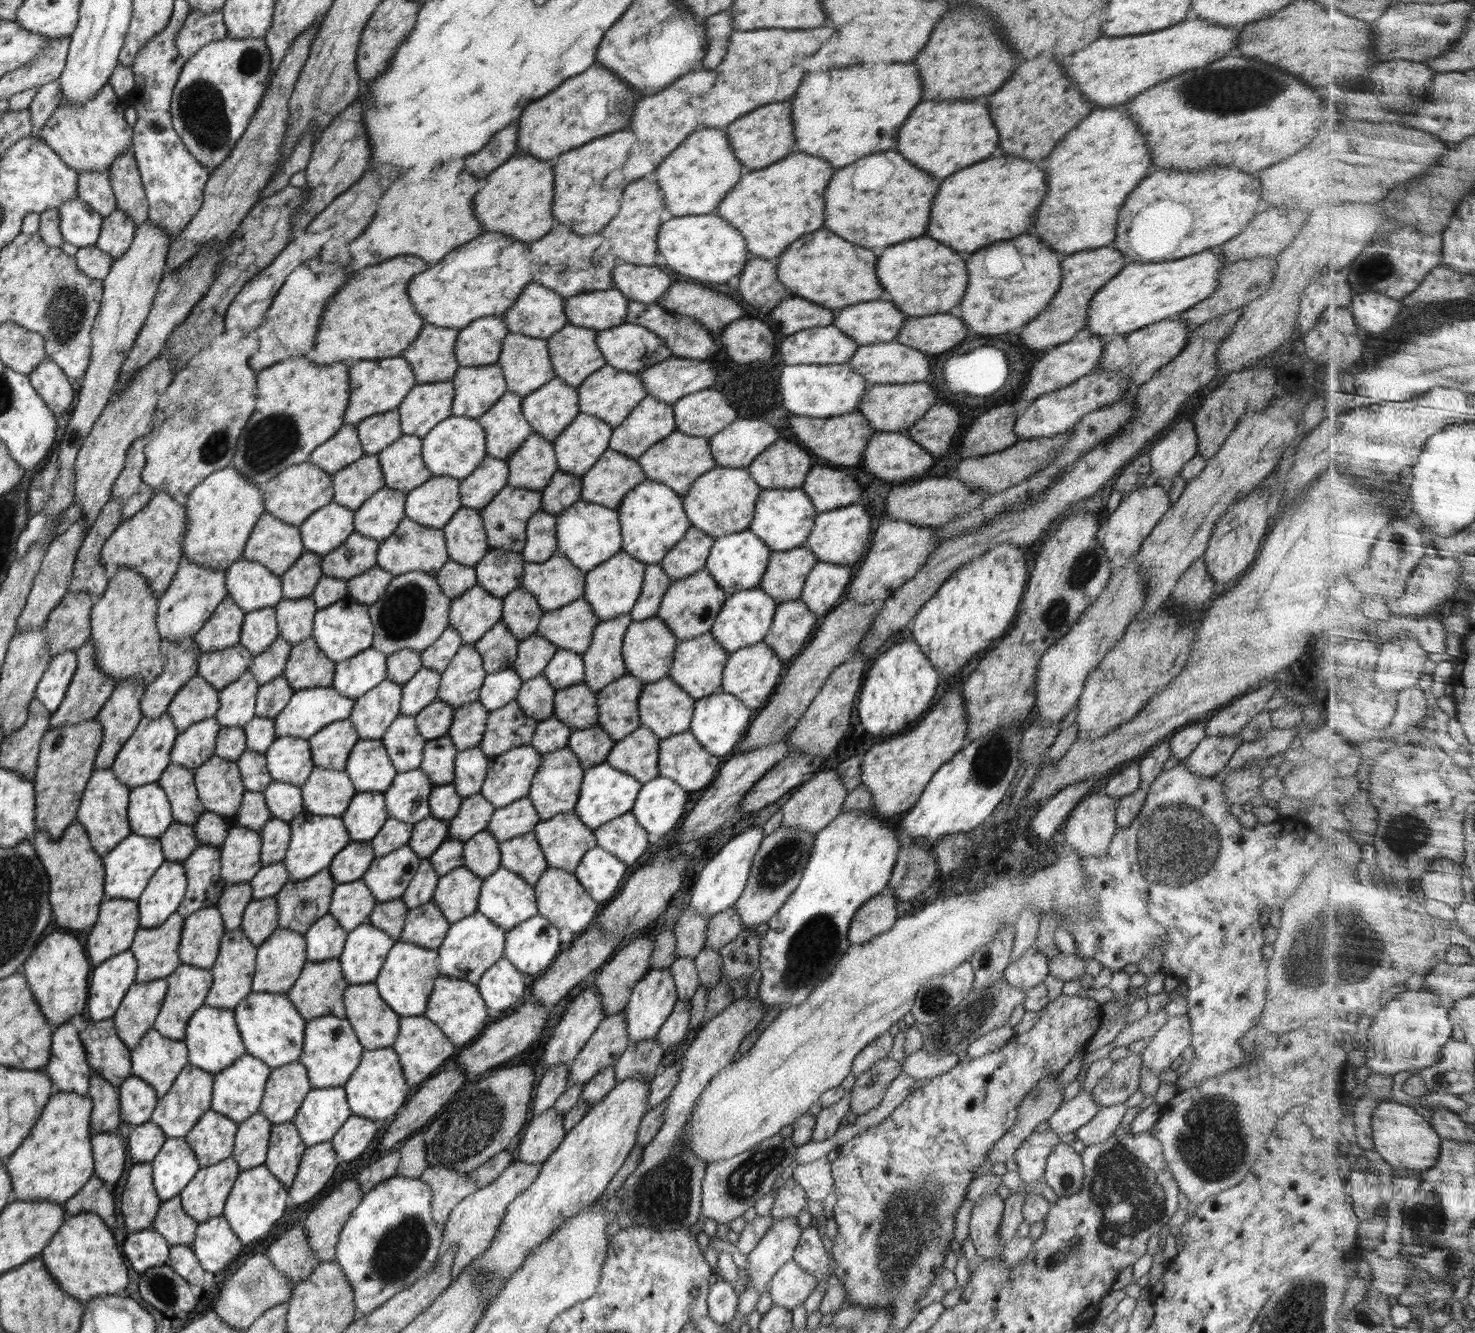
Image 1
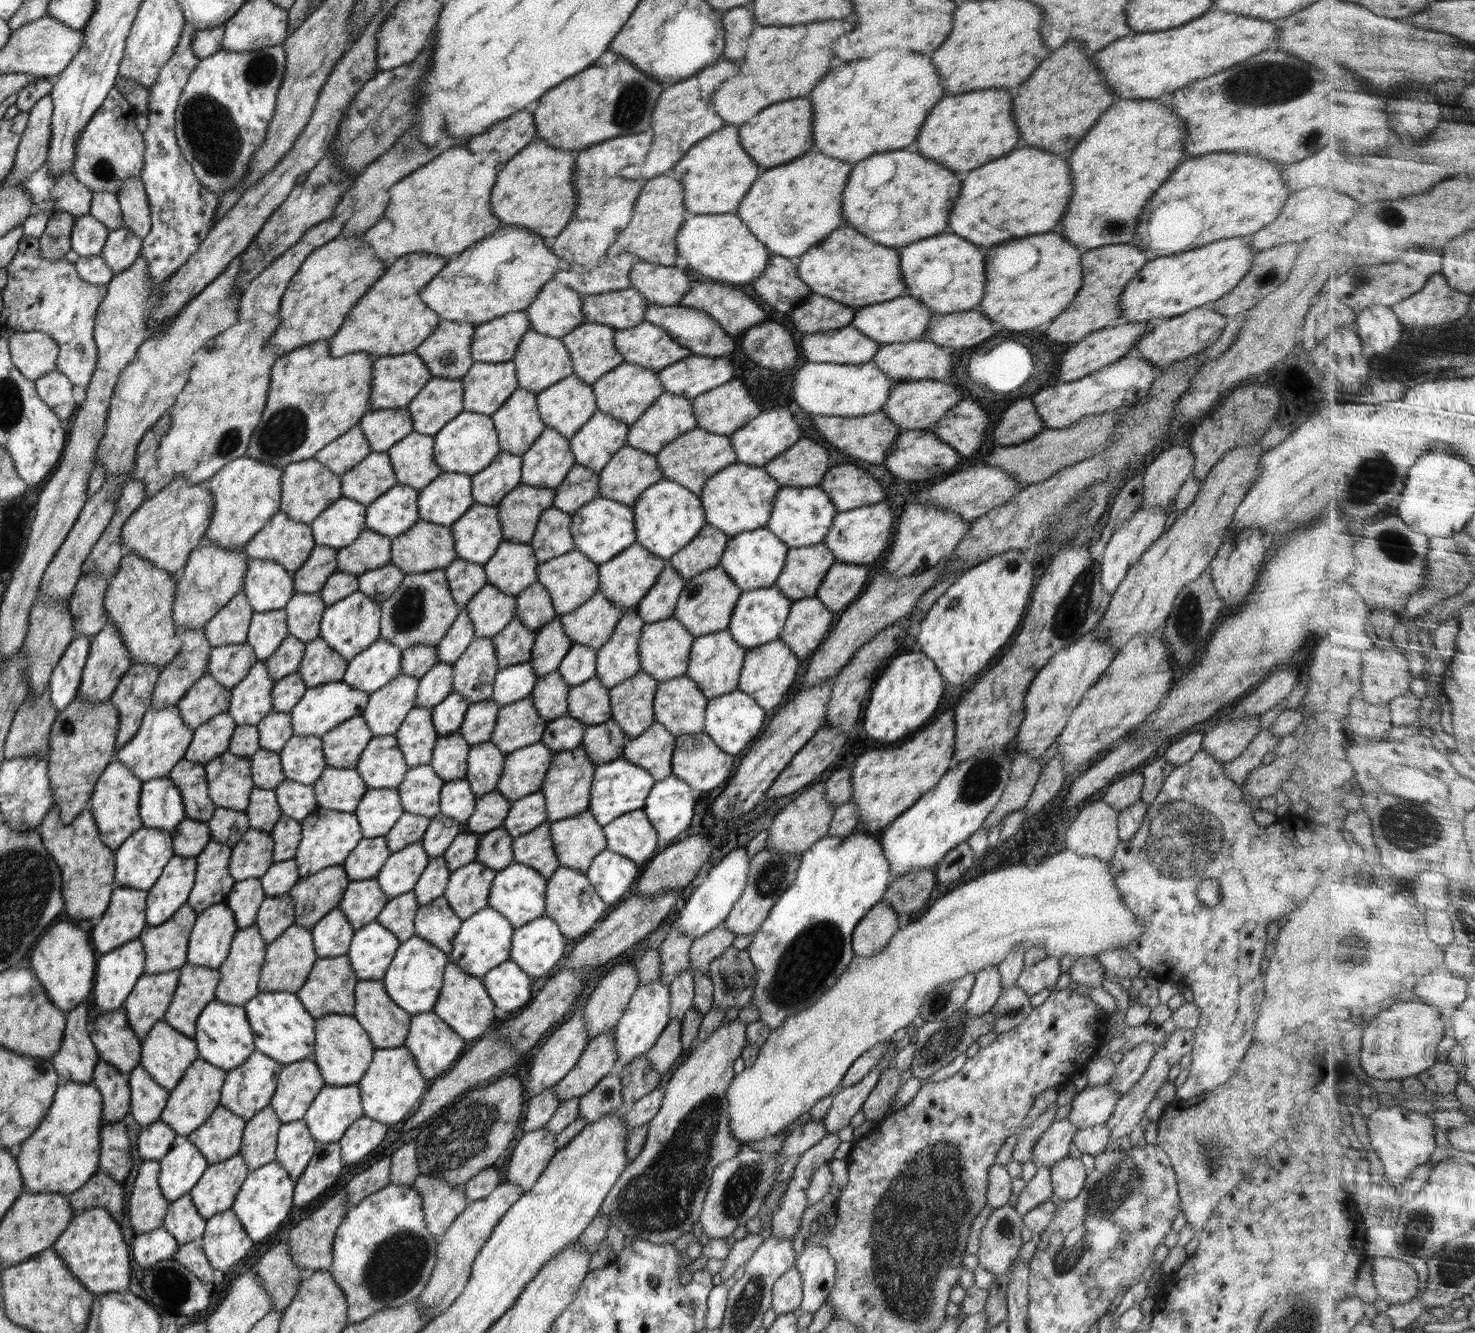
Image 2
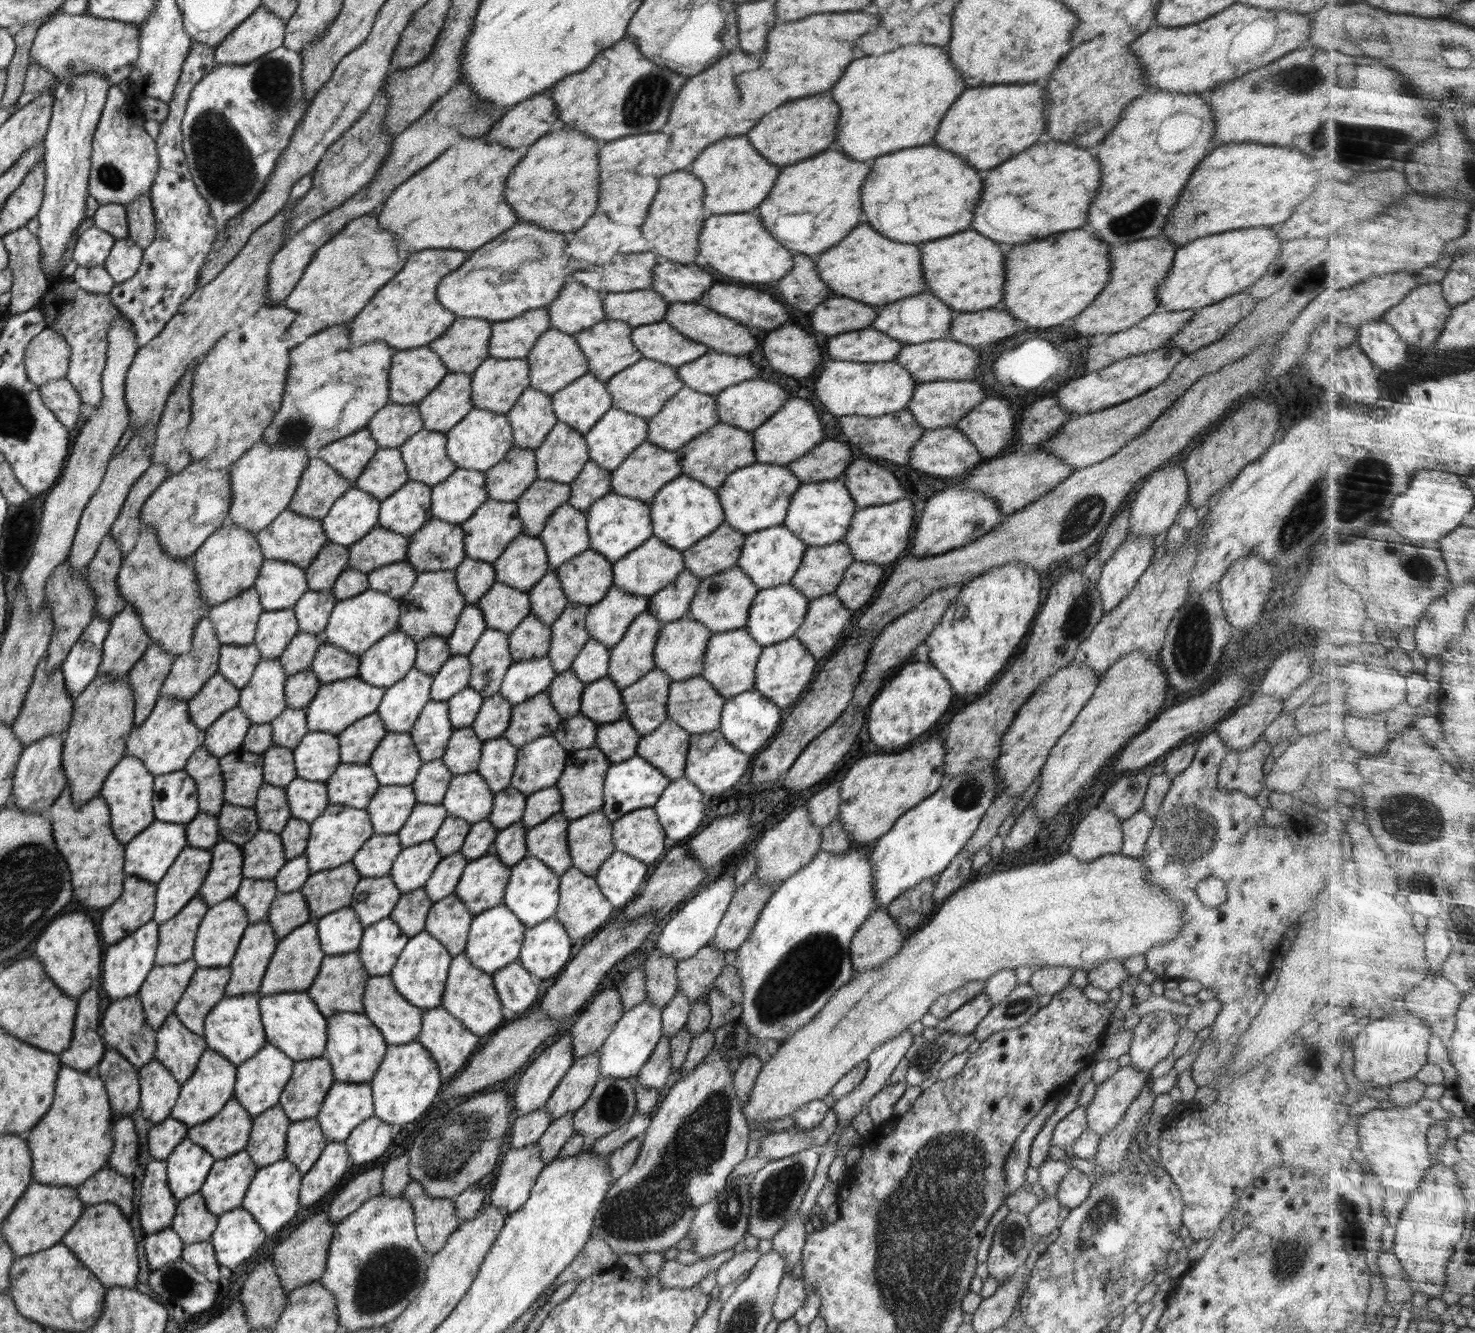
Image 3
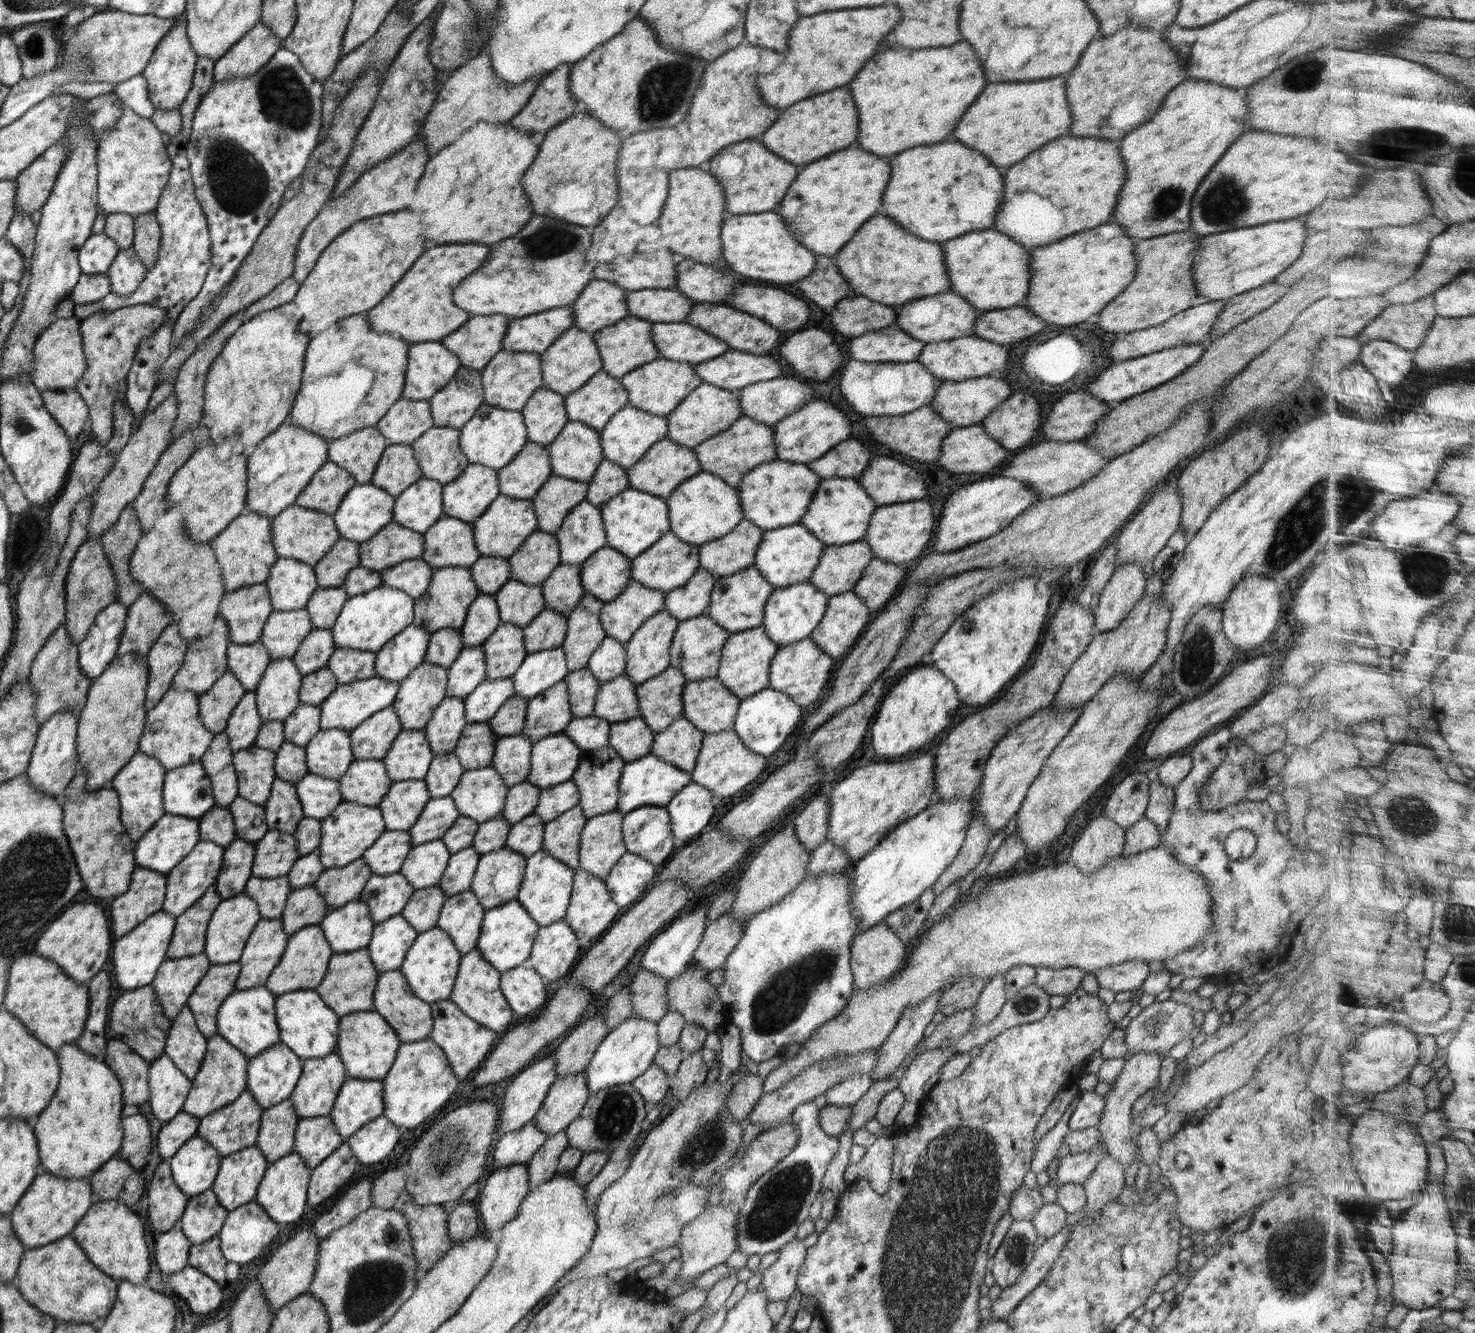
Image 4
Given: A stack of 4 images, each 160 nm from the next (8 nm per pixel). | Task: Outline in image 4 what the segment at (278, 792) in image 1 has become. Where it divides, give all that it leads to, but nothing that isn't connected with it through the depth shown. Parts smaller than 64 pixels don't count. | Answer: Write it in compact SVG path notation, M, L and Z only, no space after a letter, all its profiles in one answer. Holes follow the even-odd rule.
M308 773L294 785L306 818L323 819L344 801L338 779Z

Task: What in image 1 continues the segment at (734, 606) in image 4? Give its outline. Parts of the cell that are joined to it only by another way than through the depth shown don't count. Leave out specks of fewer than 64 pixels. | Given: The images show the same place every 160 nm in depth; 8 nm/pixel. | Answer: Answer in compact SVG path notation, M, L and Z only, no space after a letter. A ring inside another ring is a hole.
M702 568L690 576L673 580L669 584L663 594L660 610L658 610L656 617L664 621L668 629L680 641L693 639L712 629L727 596L728 594L718 586L712 575L705 568Z

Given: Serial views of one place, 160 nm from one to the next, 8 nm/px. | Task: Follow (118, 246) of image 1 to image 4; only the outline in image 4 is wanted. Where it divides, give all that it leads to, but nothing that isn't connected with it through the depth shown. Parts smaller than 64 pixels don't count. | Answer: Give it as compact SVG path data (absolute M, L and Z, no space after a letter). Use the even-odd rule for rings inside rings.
M132 247L119 249L107 272L111 291L121 295L132 294L146 278L146 272L144 263Z

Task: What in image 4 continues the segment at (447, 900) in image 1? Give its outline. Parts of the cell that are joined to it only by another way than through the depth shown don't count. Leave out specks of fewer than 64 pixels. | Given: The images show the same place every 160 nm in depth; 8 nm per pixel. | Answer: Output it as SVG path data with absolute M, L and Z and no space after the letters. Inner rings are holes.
M509 848L483 854L478 861L469 890L488 909L516 899L524 880L526 857Z

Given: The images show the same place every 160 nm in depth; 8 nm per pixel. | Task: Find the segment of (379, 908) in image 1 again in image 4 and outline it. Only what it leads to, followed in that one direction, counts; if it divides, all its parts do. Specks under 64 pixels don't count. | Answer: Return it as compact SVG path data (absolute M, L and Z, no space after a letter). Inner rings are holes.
M439 885L414 889L413 895L401 910L401 915L421 933L437 926L440 909L445 901L445 894Z

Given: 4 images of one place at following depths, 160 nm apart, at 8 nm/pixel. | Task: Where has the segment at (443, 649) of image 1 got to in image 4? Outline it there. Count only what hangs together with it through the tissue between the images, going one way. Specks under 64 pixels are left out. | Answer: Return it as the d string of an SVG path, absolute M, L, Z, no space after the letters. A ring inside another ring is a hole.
M480 593L468 608L466 622L461 629L463 648L483 644L501 622L500 610L494 595Z

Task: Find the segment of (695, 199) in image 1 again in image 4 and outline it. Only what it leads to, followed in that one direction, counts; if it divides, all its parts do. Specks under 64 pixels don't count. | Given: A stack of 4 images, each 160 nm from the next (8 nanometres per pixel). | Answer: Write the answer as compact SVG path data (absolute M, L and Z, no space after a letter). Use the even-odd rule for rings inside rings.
M737 142L721 148L705 165L716 177L725 193L725 210L735 215L758 214L772 211L784 198L788 184L796 178L798 166L768 152L762 142Z

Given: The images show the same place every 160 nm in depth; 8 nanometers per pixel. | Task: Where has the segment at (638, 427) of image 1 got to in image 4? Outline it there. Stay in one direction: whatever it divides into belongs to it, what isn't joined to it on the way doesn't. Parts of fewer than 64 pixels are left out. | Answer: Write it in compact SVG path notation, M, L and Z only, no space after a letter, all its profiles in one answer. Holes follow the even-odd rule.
M706 382L700 383L667 416L668 430L665 438L682 446L695 447L707 438L727 429L742 416L744 414L741 412L738 390L726 390Z

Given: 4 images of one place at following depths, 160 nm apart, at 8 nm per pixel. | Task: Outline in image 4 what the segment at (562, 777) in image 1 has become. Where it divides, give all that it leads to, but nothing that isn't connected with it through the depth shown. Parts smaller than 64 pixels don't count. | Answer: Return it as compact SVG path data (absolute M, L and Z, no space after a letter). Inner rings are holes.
M610 745L587 751L585 756L580 758L580 764L577 765L571 779L580 793L577 805L584 812L586 818L592 818L600 813L616 811L617 782L620 780L625 764L624 760L616 754Z

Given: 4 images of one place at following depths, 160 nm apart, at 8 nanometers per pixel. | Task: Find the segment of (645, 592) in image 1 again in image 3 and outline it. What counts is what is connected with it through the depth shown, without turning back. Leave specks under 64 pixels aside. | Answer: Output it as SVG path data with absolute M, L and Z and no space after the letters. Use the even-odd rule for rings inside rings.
M681 570L678 576L650 597L647 612L660 622L673 622L689 617L691 600L695 597L700 578L689 570Z

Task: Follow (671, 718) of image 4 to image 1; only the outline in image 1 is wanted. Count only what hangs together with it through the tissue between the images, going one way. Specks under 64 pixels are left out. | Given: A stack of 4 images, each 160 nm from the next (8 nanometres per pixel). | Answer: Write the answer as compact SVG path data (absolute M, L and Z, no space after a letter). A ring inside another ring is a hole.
M622 675L597 691L598 725L616 741L641 726L638 701L644 682Z

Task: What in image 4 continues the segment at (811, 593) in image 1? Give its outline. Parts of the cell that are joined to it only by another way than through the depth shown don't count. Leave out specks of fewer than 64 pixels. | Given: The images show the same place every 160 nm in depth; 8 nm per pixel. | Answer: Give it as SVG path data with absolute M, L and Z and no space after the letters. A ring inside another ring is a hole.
M874 558L861 572L853 593L874 613L882 610L892 600L896 587L908 570L898 564Z

